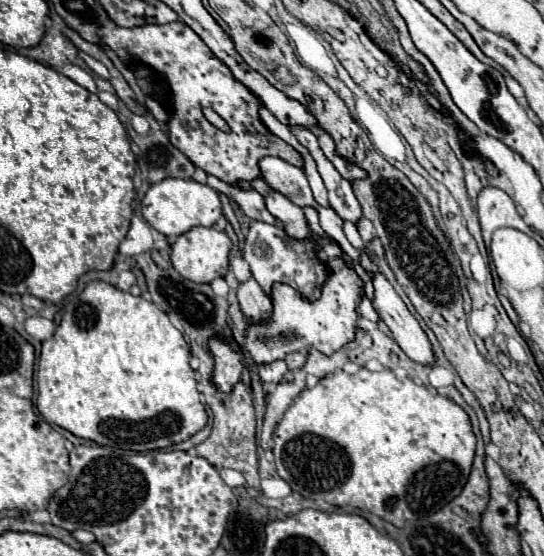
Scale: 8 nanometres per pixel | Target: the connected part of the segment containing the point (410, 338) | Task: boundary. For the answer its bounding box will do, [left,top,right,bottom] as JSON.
[362,253,436,365]

